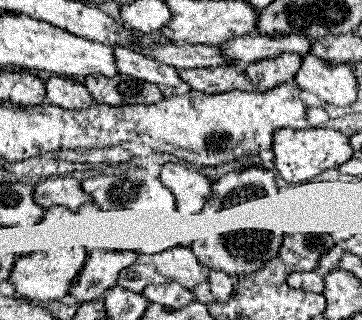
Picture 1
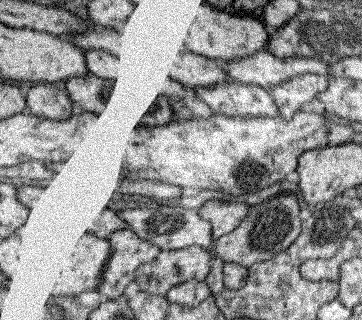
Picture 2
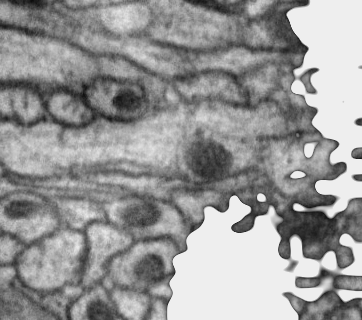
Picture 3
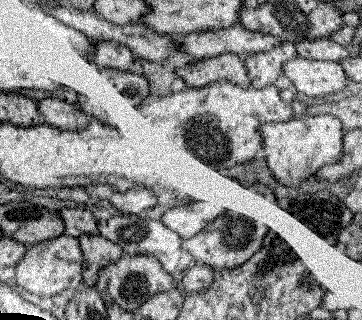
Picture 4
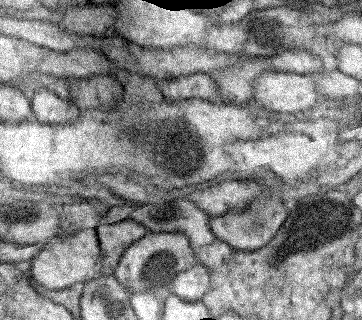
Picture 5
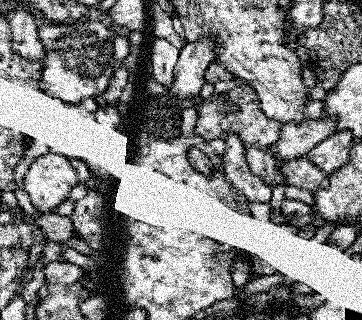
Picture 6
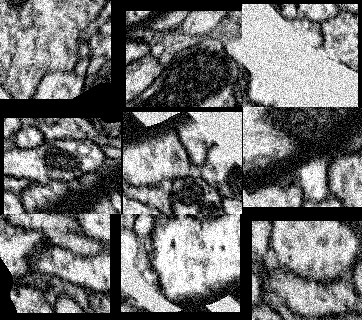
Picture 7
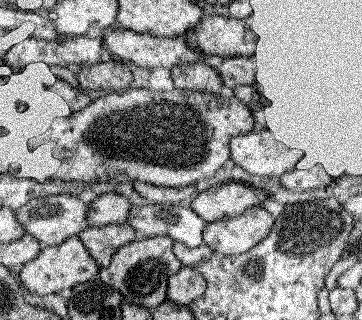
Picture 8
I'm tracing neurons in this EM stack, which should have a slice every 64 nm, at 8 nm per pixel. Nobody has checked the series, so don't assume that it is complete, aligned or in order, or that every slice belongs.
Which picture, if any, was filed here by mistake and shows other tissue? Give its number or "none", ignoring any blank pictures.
6

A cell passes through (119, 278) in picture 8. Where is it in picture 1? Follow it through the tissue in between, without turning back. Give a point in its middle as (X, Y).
(177, 265)

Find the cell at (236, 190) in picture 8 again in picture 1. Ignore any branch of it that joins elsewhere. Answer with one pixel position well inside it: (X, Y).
(190, 191)

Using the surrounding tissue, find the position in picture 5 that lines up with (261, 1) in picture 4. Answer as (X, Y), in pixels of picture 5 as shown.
(238, 21)

